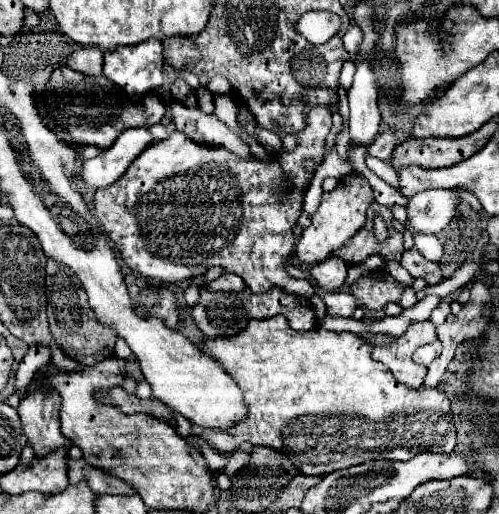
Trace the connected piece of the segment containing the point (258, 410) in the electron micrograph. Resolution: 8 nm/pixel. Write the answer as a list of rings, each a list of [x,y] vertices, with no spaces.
[[[281,314],[279,316],[273,316],[273,318],[267,318],[267,320],[251,320],[249,322],[249,328],[243,330],[241,334],[233,336],[233,338],[215,338],[215,340],[209,340],[205,344],[205,352],[215,358],[221,366],[225,366],[227,374],[231,374],[235,378],[235,382],[239,384],[239,388],[243,390],[245,394],[245,402],[249,406],[249,416],[247,420],[239,422],[239,426],[233,426],[231,430],[203,430],[199,426],[191,426],[193,432],[197,436],[201,436],[203,440],[207,440],[215,450],[219,452],[233,452],[233,450],[239,450],[243,442],[249,442],[253,446],[269,446],[277,452],[291,452],[291,462],[293,466],[305,474],[305,476],[325,476],[333,470],[341,470],[341,468],[349,468],[349,466],[355,466],[355,464],[365,464],[365,462],[371,462],[371,460],[411,460],[415,454],[419,452],[437,452],[437,454],[451,454],[453,448],[455,448],[455,424],[453,424],[453,414],[451,414],[451,408],[449,408],[449,398],[445,396],[445,392],[441,388],[427,388],[427,386],[421,386],[421,388],[409,388],[405,384],[399,384],[395,380],[395,376],[389,372],[387,366],[383,366],[381,362],[375,362],[371,358],[371,350],[373,346],[369,342],[365,342],[361,336],[357,334],[351,334],[351,332],[329,332],[325,328],[315,328],[311,332],[297,332],[289,326],[287,318],[283,318]]]

